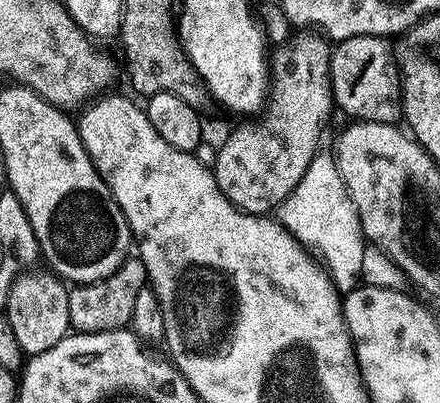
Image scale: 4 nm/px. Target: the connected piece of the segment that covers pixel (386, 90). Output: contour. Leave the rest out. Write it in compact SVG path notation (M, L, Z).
M353 37L352 39L344 39L343 41L337 42L333 46L332 52L330 54L330 86L334 92L334 104L340 110L343 109L350 117L359 117L359 122L362 123L394 123L399 120L400 110L402 107L402 79L400 76L399 66L396 64L395 54L392 52L385 40L381 37Z

